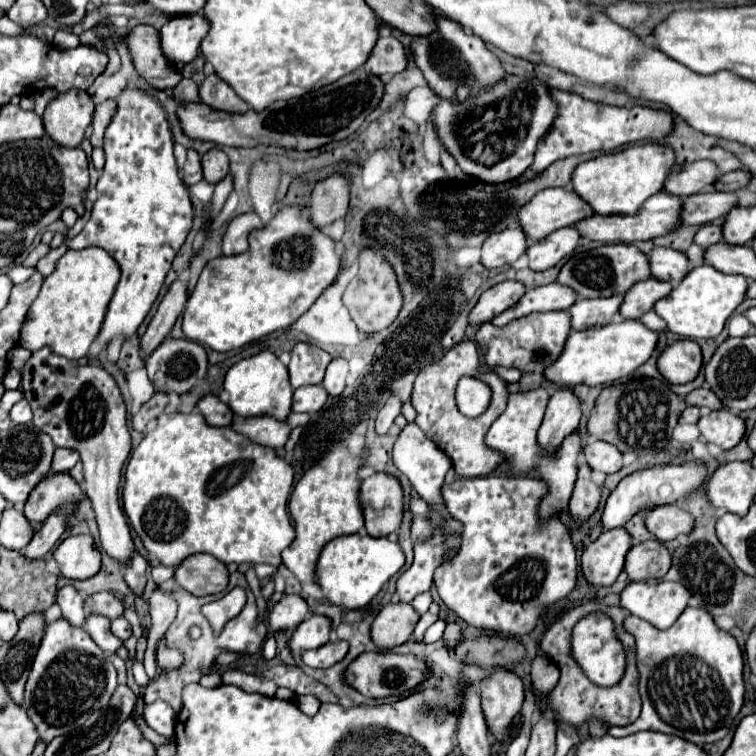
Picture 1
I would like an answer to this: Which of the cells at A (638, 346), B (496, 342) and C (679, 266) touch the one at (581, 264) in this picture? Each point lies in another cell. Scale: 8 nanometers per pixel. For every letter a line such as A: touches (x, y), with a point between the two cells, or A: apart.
A: apart
B: apart
C: touches (649, 266)

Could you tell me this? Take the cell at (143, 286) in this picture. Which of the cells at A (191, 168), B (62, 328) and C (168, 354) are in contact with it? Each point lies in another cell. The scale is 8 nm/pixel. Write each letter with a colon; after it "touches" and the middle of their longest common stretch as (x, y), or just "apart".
A: touches (182, 179)
B: touches (118, 279)
C: apart

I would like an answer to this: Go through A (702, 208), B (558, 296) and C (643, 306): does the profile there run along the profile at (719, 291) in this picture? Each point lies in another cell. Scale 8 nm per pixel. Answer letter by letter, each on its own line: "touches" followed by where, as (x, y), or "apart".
A: apart
B: apart
C: touches (661, 298)

